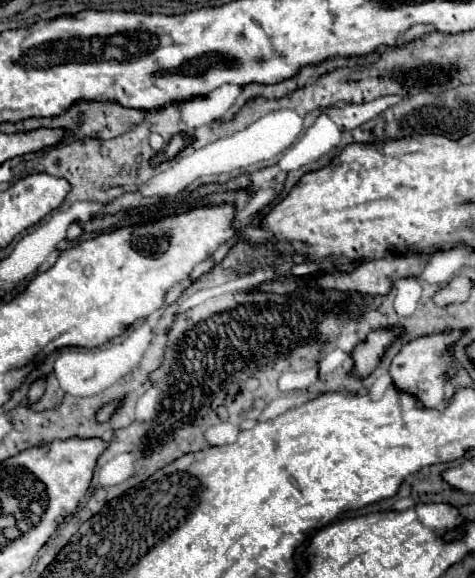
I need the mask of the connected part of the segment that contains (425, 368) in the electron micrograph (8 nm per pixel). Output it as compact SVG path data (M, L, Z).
M451 331L451 333L441 333L441 335L419 337L403 345L403 349L391 361L391 379L393 379L395 389L407 391L407 395L415 395L421 407L427 407L427 409L433 409L441 401L445 401L443 399L443 385L447 379L445 375L447 375L447 369L453 365L453 357L447 349L449 345L457 341L457 337L459 333Z

